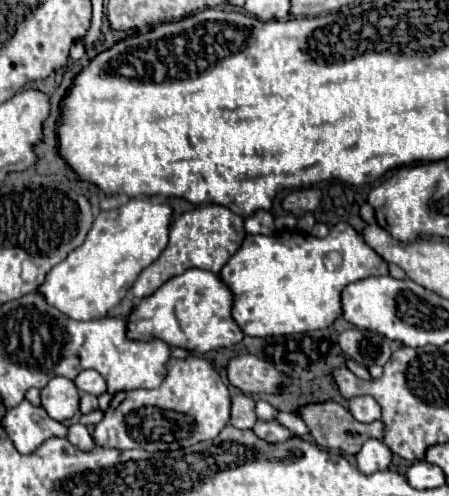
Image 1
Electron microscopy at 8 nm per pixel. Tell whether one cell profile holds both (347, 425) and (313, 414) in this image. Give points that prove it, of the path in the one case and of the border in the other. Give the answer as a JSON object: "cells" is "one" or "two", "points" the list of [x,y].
{"cells":"one","points":[[329,424]]}

